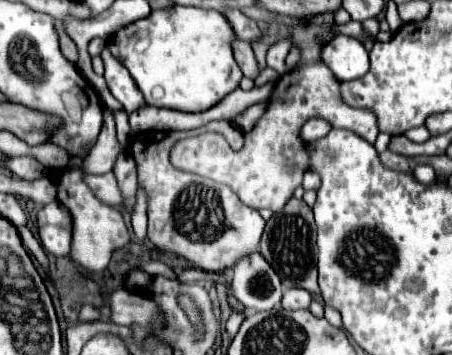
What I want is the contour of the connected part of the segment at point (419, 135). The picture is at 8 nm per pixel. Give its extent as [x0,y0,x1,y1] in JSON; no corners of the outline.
[404,126,430,143]

